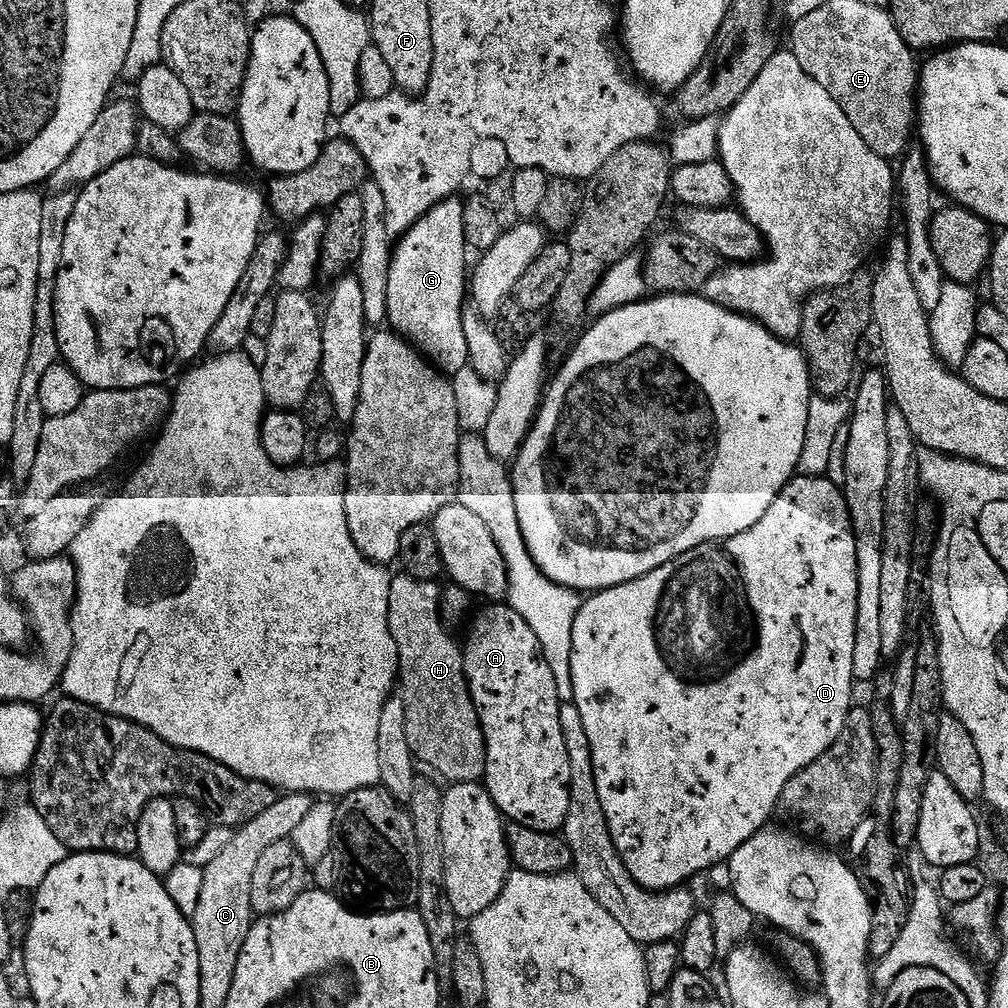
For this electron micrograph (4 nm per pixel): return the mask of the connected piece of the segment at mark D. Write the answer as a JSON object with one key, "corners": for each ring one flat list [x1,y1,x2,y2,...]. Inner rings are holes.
{"corners":[[797,475,788,481,780,496,774,498,774,506,762,514,759,524,752,529,756,536,743,532,742,538,738,538,740,564,736,564,736,572,724,580,724,596,657,596,670,575,665,566,637,580,595,593,591,597,592,604,581,603,574,618,570,654,570,674,574,682,571,703,578,706,578,714,582,714,582,723,586,726,586,738,592,740,592,765,594,782,598,782,598,798,602,798,602,810,606,814,612,841,626,870,630,870,634,882,652,892,667,892,670,888,687,885,687,880,694,879,699,872,700,875,707,874,716,864,728,862,752,835,758,834,773,819,771,816,777,811,786,782,830,750,834,738,842,734,842,726,854,706,852,684,854,634,858,618,858,550,842,488,824,476],[748,586,758,596,758,608,764,608,764,625,760,625,760,612,756,612,756,604,752,604,752,592,748,592],[752,612,756,612,756,648,732,648,732,640,740,640,744,624,752,624,752,620,748,620],[760,640,764,640,764,656,758,656,756,664,748,666,748,678,740,684,736,684,736,680,728,680,728,676,736,676,736,672,740,672,740,668,744,668,744,664,760,652]]}

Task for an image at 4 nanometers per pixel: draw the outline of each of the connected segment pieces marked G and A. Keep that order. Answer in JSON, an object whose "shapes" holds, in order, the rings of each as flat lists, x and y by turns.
{"shapes":[[[453,198,443,200,401,236,392,253,390,266,390,282,388,283,388,318,391,331,399,334,409,344,415,346,445,376,451,378,458,370,469,367,468,347,464,333,464,313,466,311,466,293,470,288,470,280,466,273,470,268,468,243,464,237,462,214,464,200]],[[504,602,485,608,488,609,476,621,471,621,468,641,462,644,468,689,486,738,486,770,482,783,505,821,530,826,530,830,559,833,570,810,570,754,566,754,566,738,562,738,558,682,554,682,542,642,538,642,534,630,526,626,526,618]]]}

